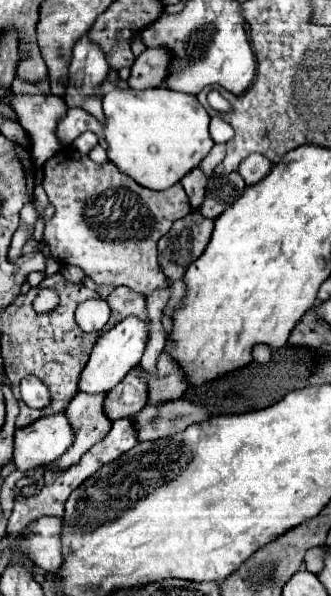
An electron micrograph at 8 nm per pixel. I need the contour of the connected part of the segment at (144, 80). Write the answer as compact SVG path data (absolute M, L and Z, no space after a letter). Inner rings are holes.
M162 47L156 49L146 49L140 57L136 57L134 65L130 67L130 79L128 87L130 89L152 89L152 87L162 87L166 79L170 63L170 53Z

